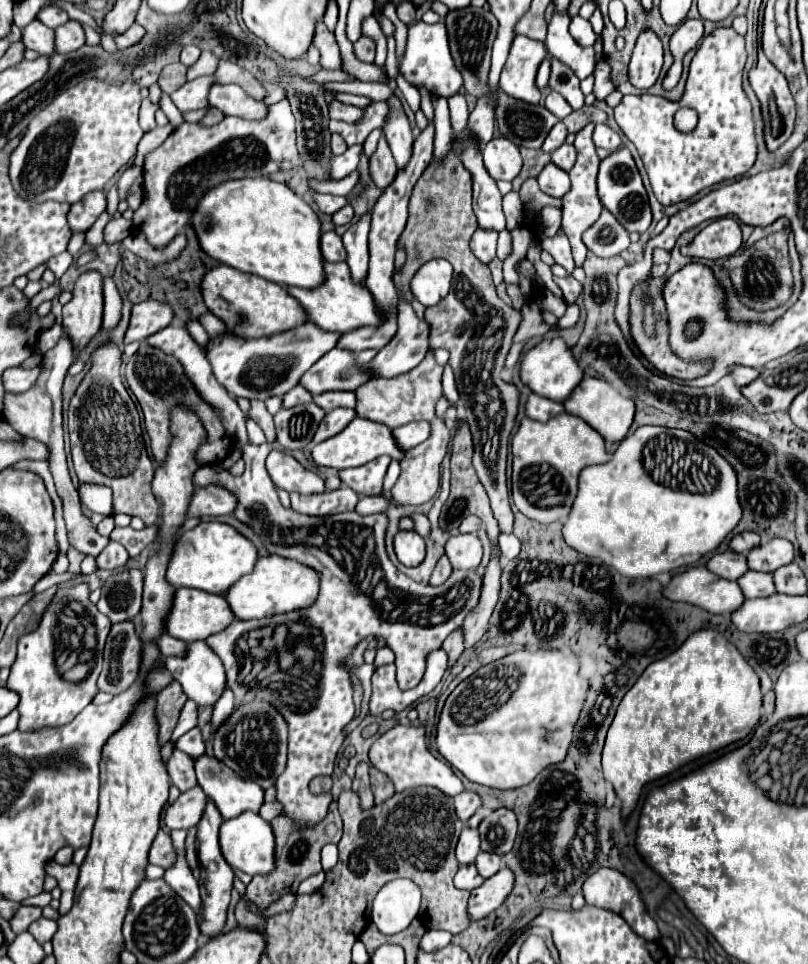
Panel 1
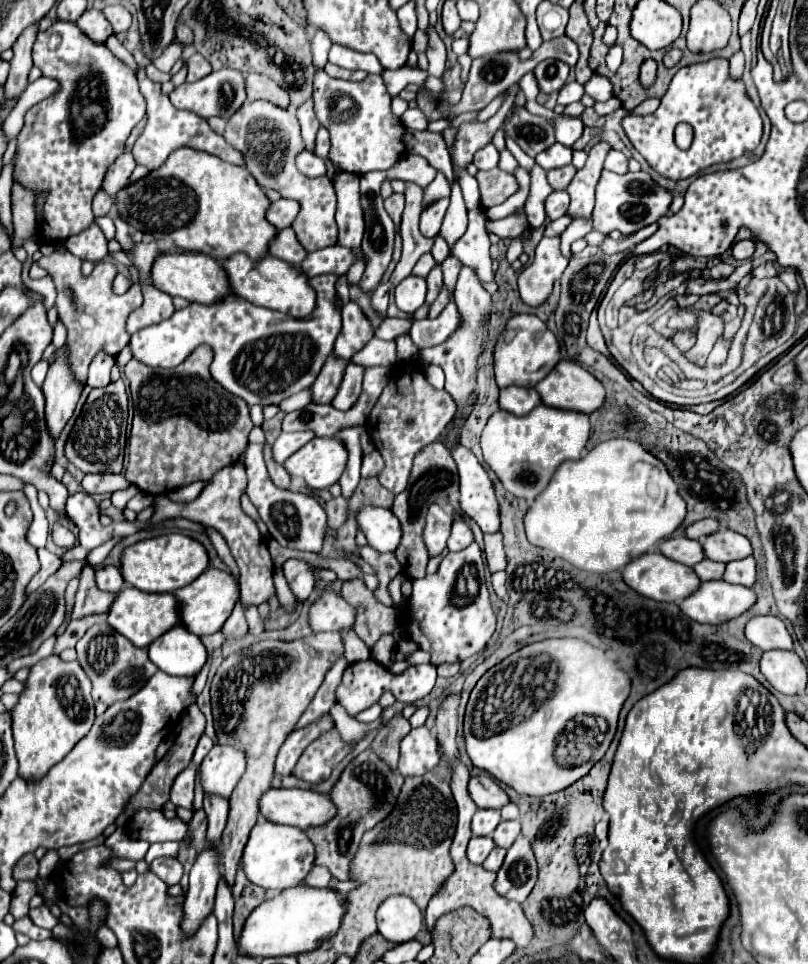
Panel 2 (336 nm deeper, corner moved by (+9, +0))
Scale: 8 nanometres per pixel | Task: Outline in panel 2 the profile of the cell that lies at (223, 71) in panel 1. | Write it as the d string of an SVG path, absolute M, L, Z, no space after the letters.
M246 74L248 100L268 100L276 106L288 106L288 94L264 74Z

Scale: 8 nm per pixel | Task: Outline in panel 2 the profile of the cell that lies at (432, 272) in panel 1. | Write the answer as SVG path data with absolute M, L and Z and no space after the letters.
M410 274L408 278L404 278L396 286L394 296L396 296L396 306L402 312L410 314L410 312L418 310L424 304L424 300L426 300L426 278Z

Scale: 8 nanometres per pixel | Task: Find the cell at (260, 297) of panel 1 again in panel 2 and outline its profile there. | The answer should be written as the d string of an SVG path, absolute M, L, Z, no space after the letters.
M166 254L154 260L152 266L152 286L158 290L170 294L170 296L182 296L188 302L200 302L200 304L214 304L218 300L224 300L228 296L234 296L234 290L230 288L228 276L220 262L212 260L204 254Z

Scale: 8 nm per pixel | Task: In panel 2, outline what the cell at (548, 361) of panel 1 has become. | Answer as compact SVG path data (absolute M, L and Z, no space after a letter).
M516 314L508 322L506 330L500 334L494 350L496 382L500 388L536 386L542 378L546 378L552 372L558 360L560 360L560 346L556 336L548 330L548 326L532 314Z

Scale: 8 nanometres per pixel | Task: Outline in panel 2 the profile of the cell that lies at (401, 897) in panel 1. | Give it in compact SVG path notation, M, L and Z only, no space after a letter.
M394 894L388 896L376 912L378 932L388 940L402 944L404 940L416 938L422 930L422 912L410 896Z

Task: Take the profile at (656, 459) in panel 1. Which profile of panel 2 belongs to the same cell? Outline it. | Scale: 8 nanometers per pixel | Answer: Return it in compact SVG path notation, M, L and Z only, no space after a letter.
M612 438L594 446L584 458L576 462L564 462L554 474L548 488L536 498L524 516L528 542L546 550L556 552L560 558L568 560L572 566L606 574L622 570L632 558L642 556L656 542L672 536L674 530L686 518L686 500L680 496L664 462L642 448L640 442L628 438Z

